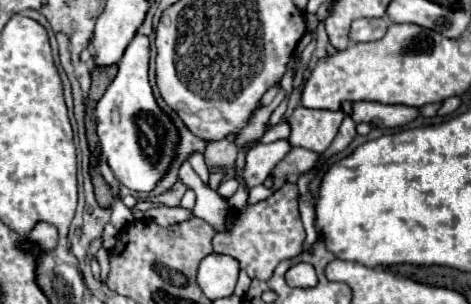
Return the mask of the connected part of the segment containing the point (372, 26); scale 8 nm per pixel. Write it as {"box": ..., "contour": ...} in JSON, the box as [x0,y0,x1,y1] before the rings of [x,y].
{"box":[350,18,390,42],"contour":[[[362,18],[352,22],[350,40],[354,42],[374,42],[384,36],[384,30],[388,30],[390,22],[388,18]]]}

